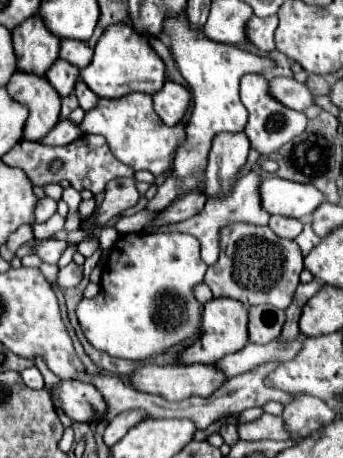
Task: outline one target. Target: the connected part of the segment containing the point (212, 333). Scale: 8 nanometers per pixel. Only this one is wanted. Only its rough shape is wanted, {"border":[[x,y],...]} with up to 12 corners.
{"border":[[210,299],[204,333],[176,363],[216,363],[248,341],[246,307]]}

